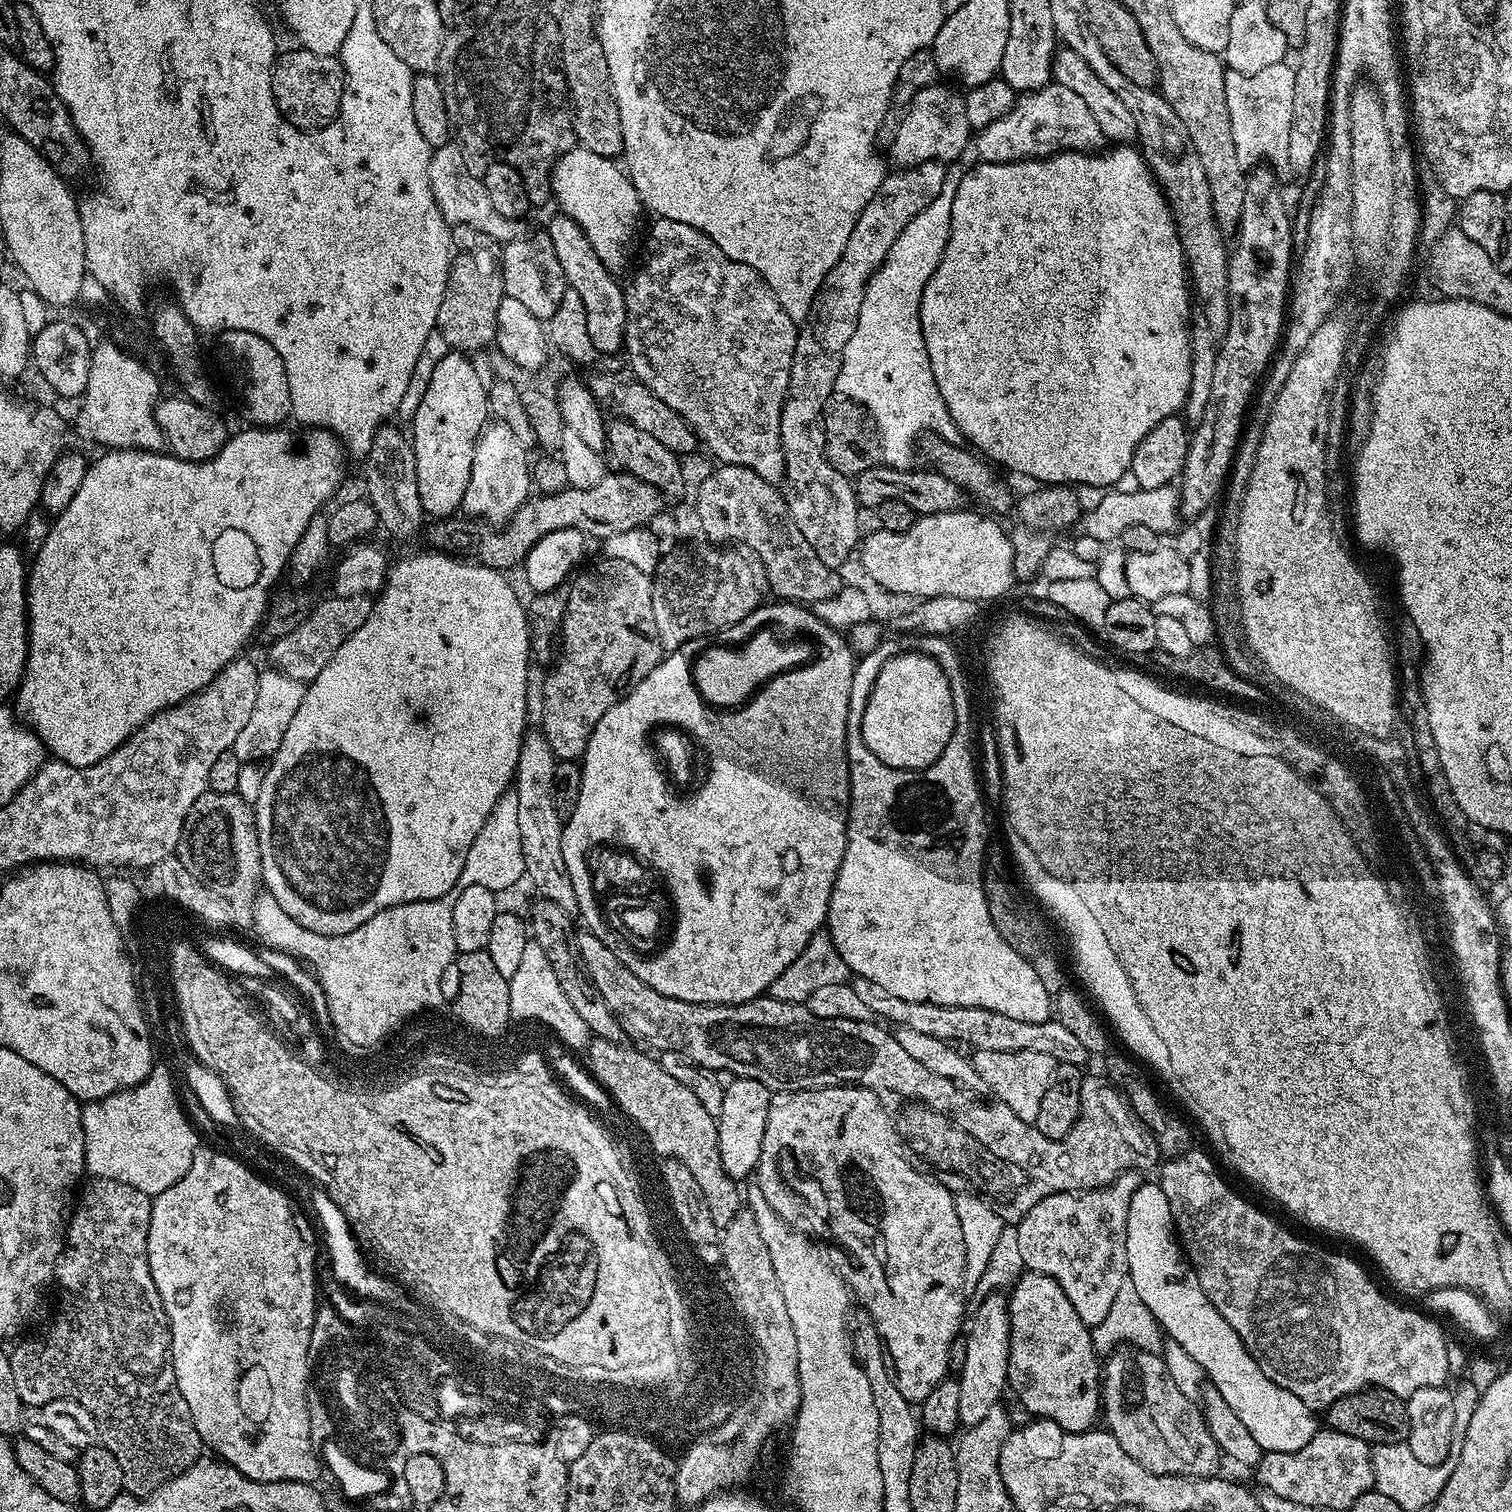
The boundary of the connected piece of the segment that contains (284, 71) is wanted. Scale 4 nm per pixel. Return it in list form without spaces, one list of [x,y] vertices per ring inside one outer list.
[[[293,47],[293,52],[281,51],[272,61],[272,93],[274,102],[278,106],[281,116],[285,116],[292,123],[293,128],[305,130],[319,130],[336,119],[346,79],[345,65],[341,64],[336,56],[314,54],[309,48]]]

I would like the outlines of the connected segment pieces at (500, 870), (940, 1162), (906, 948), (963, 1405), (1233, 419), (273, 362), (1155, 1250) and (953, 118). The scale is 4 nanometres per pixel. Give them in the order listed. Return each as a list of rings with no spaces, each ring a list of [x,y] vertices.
[[[509,790],[500,795],[494,810],[490,810],[490,818],[486,818],[482,830],[478,830],[478,838],[474,838],[470,854],[466,854],[459,887],[486,886],[486,890],[503,894],[507,888],[514,887],[519,880],[524,879],[522,833],[518,827],[518,794],[515,790]]]
[[[595,931],[578,932],[575,933],[574,943],[584,972],[629,1037],[645,1040],[649,1044],[647,1047],[656,1048],[652,1050],[657,1053],[682,1054],[691,1064],[710,1072],[732,1072],[728,1074],[736,1078],[757,1080],[773,1094],[837,1086],[870,1090],[891,1116],[903,1147],[929,1173],[936,1172],[935,1183],[946,1186],[954,1194],[982,1198],[991,1206],[994,1214],[1006,1222],[1020,1221],[1030,1209],[1038,1206],[1038,1202],[1042,1202],[1042,1198],[1050,1194],[1107,1188],[1121,1172],[1129,1169],[1148,1170],[1152,1163],[1155,1165],[1161,1159],[1162,1153],[1156,1145],[1155,1136],[1133,1115],[1127,1103],[1121,1102],[1117,1108],[1108,1108],[1108,1095],[1113,1094],[1114,1088],[1107,1079],[1100,1078],[1096,1085],[1085,1083],[1080,1117],[1074,1122],[1070,1134],[1066,1134],[1062,1140],[1051,1140],[1039,1132],[1035,1124],[1027,1124],[1018,1118],[1010,1106],[999,1102],[983,1104],[980,1101],[983,1099],[926,1070],[917,1059],[906,1054],[895,1035],[891,1031],[887,1032],[887,1027],[879,1028],[879,1023],[814,1018],[804,1004],[778,1002],[767,994],[745,1004],[695,1004],[682,1002],[678,998],[666,998],[666,994],[658,994],[654,986],[642,982],[638,974],[627,968],[620,961],[619,951],[603,944]]]
[[[891,638],[876,645],[873,652],[865,652],[859,657],[856,673],[852,679],[850,690],[850,706],[848,707],[848,773],[850,774],[850,802],[848,803],[848,841],[846,854],[842,858],[842,866],[838,870],[838,878],[834,882],[834,890],[830,894],[830,906],[826,930],[830,938],[834,938],[834,946],[838,946],[838,954],[842,954],[842,962],[846,962],[849,973],[853,977],[861,976],[881,985],[889,994],[904,998],[906,1002],[936,1003],[938,1006],[978,1006],[982,1010],[994,1010],[998,1014],[1007,1014],[1009,1018],[1019,1018],[1021,1022],[1046,1022],[1054,1012],[1054,1000],[1048,995],[1038,980],[1031,959],[1018,950],[1013,950],[1010,942],[998,934],[994,922],[990,918],[988,903],[984,897],[984,804],[980,801],[980,784],[976,781],[976,768],[972,765],[972,704],[967,704],[964,696],[956,700],[956,708],[960,708],[960,732],[952,736],[952,744],[948,744],[948,752],[944,752],[944,760],[932,768],[932,772],[920,772],[920,776],[912,776],[912,772],[892,772],[892,768],[884,768],[868,748],[864,748],[864,740],[860,740],[860,712],[864,712],[864,700],[868,700],[868,684],[876,680],[876,672],[880,672],[880,664],[884,664],[884,656],[888,652],[896,652],[896,643]]]
[[[988,1296],[976,1308],[976,1317],[971,1317],[970,1327],[967,1329],[968,1341],[964,1344],[964,1361],[960,1364],[960,1389],[958,1390],[958,1414],[960,1423],[965,1429],[972,1428],[990,1410],[1001,1403],[1000,1395],[1008,1388],[1008,1343],[1010,1342],[1010,1318],[1008,1317],[1008,1296]]]
[[[1258,171],[1247,173],[1242,214],[1234,233],[1236,245],[1231,245],[1228,258],[1230,326],[1218,344],[1209,405],[1206,406],[1204,419],[1195,425],[1191,433],[1184,470],[1178,477],[1180,515],[1188,522],[1195,521],[1195,516],[1202,515],[1215,500],[1217,503],[1218,497],[1225,491],[1228,474],[1232,471],[1232,459],[1236,456],[1236,445],[1244,431],[1254,393],[1268,372],[1286,331],[1286,309],[1289,307],[1290,281],[1294,275],[1293,217],[1289,210],[1284,209],[1284,200],[1272,181],[1273,173]]]
[[[229,328],[219,333],[220,344],[224,347],[224,360],[236,371],[236,384],[240,387],[240,404],[244,407],[244,416],[249,425],[258,428],[275,428],[285,423],[284,419],[292,416],[290,382],[286,378],[286,366],[282,366],[282,358],[266,338],[258,334],[250,334],[250,330],[234,330]]]
[[[1145,1182],[1134,1190],[1134,1198],[1130,1198],[1130,1210],[1126,1218],[1126,1258],[1128,1259],[1128,1279],[1134,1282],[1134,1290],[1138,1290],[1138,1298],[1146,1302],[1146,1310],[1154,1314],[1154,1318],[1160,1323],[1161,1329],[1169,1340],[1178,1342],[1198,1366],[1202,1366],[1207,1383],[1213,1384],[1226,1398],[1226,1403],[1232,1407],[1234,1414],[1242,1421],[1242,1426],[1250,1430],[1250,1434],[1258,1442],[1261,1453],[1265,1452],[1293,1452],[1302,1450],[1314,1438],[1318,1430],[1316,1424],[1317,1413],[1302,1398],[1290,1394],[1278,1382],[1270,1382],[1266,1374],[1254,1362],[1250,1350],[1238,1338],[1234,1326],[1218,1314],[1218,1310],[1210,1302],[1210,1298],[1202,1290],[1198,1282],[1196,1272],[1188,1263],[1183,1248],[1176,1234],[1176,1224],[1170,1214],[1170,1202],[1166,1202],[1166,1194],[1162,1194],[1159,1183]]]
[[[937,82],[926,86],[922,90],[918,90],[918,94],[914,94],[914,98],[904,109],[904,117],[895,125],[896,133],[892,136],[892,160],[897,169],[913,168],[927,160],[939,160],[941,162],[949,162],[948,160],[956,160],[964,151],[969,151],[970,141],[974,136],[974,129],[970,126],[970,122],[966,118],[966,106],[964,105],[964,96],[956,93],[955,87],[949,86],[947,83]]]

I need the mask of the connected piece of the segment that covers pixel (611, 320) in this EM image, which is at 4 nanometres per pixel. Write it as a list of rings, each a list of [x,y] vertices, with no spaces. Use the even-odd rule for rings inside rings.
[[[556,214],[556,217],[546,225],[546,231],[550,242],[554,242],[558,262],[562,262],[562,270],[566,274],[568,286],[574,290],[574,294],[578,294],[578,298],[582,298],[590,342],[596,347],[597,353],[619,353],[624,347],[624,327],[626,326],[626,302],[624,288],[619,284],[620,280],[602,264],[590,240],[574,218]]]

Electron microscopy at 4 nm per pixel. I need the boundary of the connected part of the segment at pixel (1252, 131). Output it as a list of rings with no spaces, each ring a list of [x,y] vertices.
[[[1286,62],[1266,66],[1252,75],[1238,74],[1232,69],[1225,71],[1224,90],[1235,153],[1238,154],[1239,164],[1246,170],[1255,167],[1255,163],[1264,156],[1275,171],[1289,169],[1289,114],[1294,97],[1295,74],[1295,67]]]

